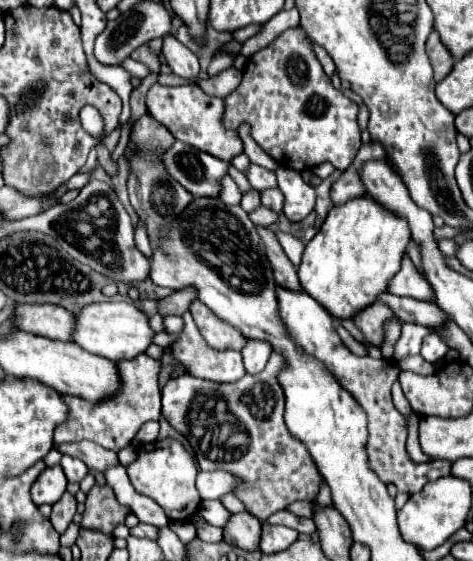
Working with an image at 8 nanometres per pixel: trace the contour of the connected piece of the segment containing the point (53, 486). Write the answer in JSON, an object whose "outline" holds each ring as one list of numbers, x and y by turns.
{"outline":[[55,464,51,468,45,468,41,472,41,476,35,480,33,488,31,488,33,502,37,506,41,506,41,504,55,504,63,496,65,486,67,486,67,478,65,478,63,468,59,464]]}

